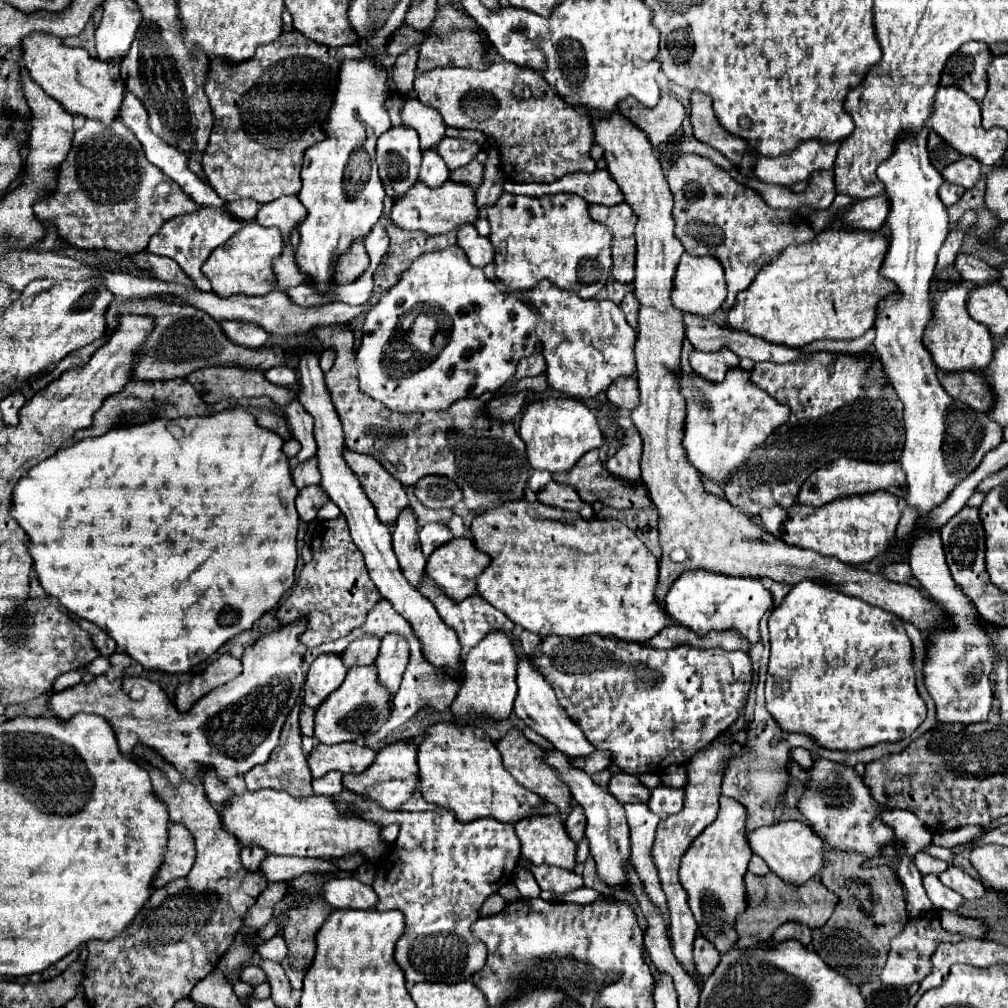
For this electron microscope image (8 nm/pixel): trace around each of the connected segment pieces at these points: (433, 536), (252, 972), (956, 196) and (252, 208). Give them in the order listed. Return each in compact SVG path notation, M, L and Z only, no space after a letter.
M427 524L419 530L419 542L421 542L421 550L423 556L431 556L431 552L443 544L447 544L453 538L453 534L449 532L449 528L445 524Z
M249 964L249 966L241 968L241 980L243 980L243 982L247 982L247 984L251 984L251 986L255 986L255 984L267 982L267 974L265 974L259 966Z
M943 182L943 186L939 188L939 196L941 196L943 204L947 204L947 206L953 206L955 202L959 202L963 192L965 192L965 188L961 188L957 184L949 184L949 182Z
M243 198L243 200L237 200L237 202L231 202L227 206L229 212L233 212L235 216L239 216L241 220L255 220L255 214L259 210L259 202L251 200L251 198Z

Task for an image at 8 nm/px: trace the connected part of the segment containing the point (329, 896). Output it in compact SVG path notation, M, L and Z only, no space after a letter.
M351 876L327 880L323 886L323 898L335 909L371 910L377 904L375 890Z

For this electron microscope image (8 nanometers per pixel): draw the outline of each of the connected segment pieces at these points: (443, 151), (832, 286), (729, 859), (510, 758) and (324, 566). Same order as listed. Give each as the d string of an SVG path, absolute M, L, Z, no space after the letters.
M443 138L435 150L437 150L439 156L445 160L449 172L453 172L455 168L461 168L461 166L469 164L469 162L477 156L477 152L479 152L481 148L479 148L479 144L469 142L469 140Z
M825 230L811 242L789 246L761 268L747 290L737 294L737 304L727 312L729 328L743 330L751 336L761 336L773 344L789 348L803 348L817 340L853 340L873 326L877 302L895 290L895 284L879 276L883 252L887 252L883 232L859 230Z
M721 796L721 810L715 822L709 824L709 828L705 828L703 834L691 844L681 860L679 870L681 884L689 894L689 906L699 924L699 930L709 942L715 944L721 954L735 948L735 942L739 938L735 930L735 918L747 908L743 876L753 852L751 848L747 848L745 818L745 808L739 802Z
M517 728L517 730L511 730L505 738L499 740L497 750L501 752L505 770L509 770L515 776L515 780L519 780L531 792L539 794L545 802L555 804L559 808L559 814L561 814L563 820L569 816L569 812L571 812L571 794L569 794L569 788L559 780L557 772L553 768L549 768L547 764L543 764L543 750L539 746L535 746L533 742L529 742L523 736L523 732Z
M343 514L321 524L321 530L311 542L311 550L313 560L303 566L295 588L291 590L289 598L277 608L275 616L281 626L295 624L305 618L307 628L299 636L301 644L321 646L325 642L347 636L353 628L359 628L359 624L365 622L369 610L377 606L381 596L375 592L375 584L371 584L371 578L367 576L363 554L353 544Z

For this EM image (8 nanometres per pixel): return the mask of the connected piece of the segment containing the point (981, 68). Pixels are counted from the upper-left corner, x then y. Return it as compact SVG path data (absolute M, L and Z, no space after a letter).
M983 42L963 44L945 64L941 86L959 86L973 100L981 102L987 92L987 68L993 56Z

